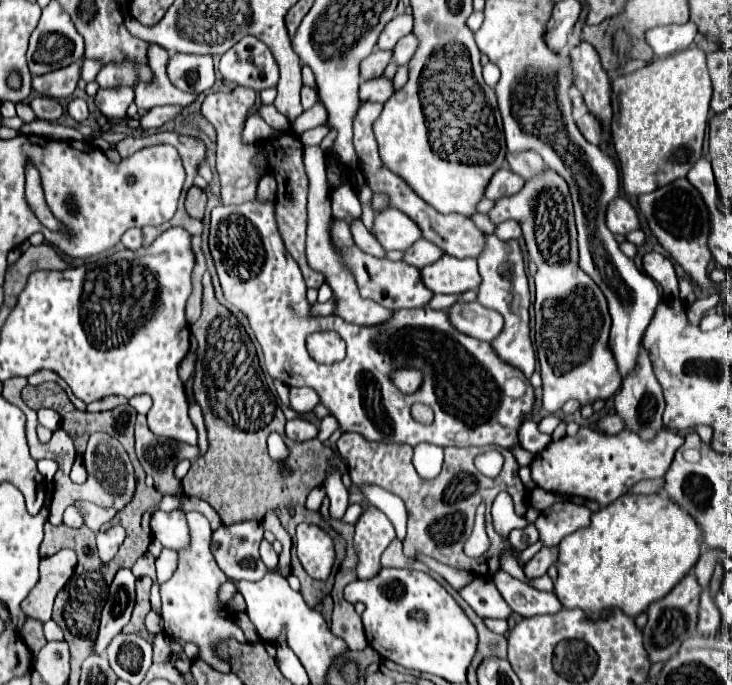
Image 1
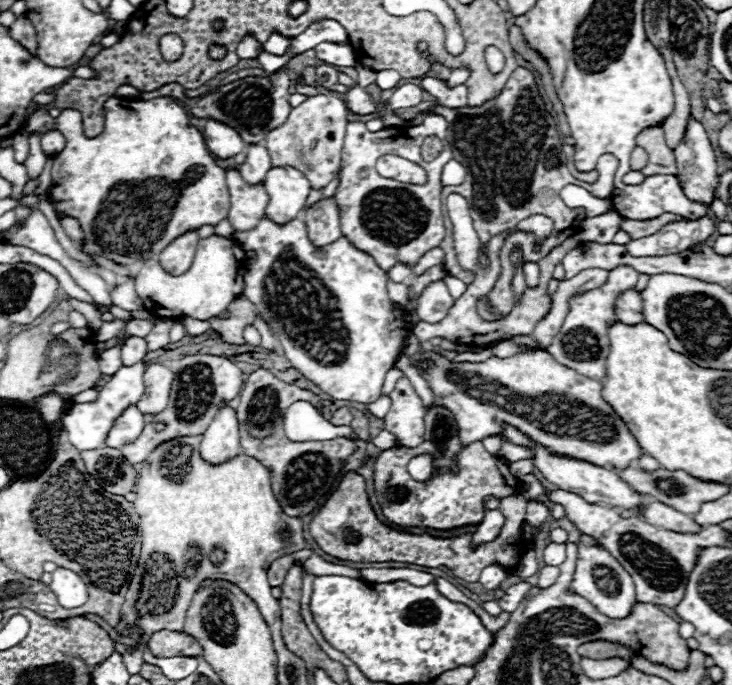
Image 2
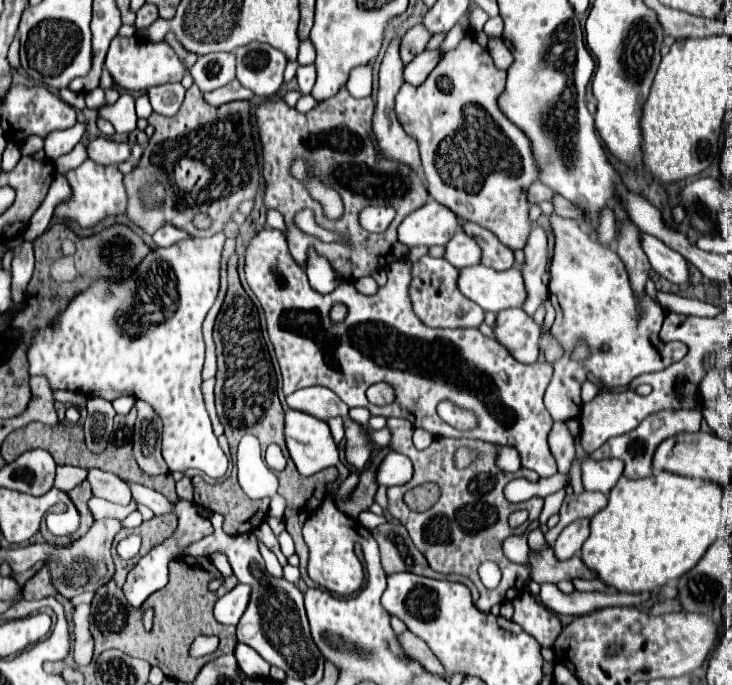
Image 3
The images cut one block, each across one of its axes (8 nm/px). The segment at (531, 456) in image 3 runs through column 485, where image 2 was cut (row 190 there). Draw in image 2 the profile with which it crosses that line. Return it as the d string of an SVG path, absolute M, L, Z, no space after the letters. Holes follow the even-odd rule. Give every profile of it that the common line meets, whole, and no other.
M440 114L426 116L420 126L392 126L380 132L370 132L362 120L348 122L342 148L340 182L334 194L342 218L342 234L348 238L348 242L362 248L362 252L368 252L368 256L372 256L386 272L392 268L392 264L406 264L414 268L428 250L440 246L446 234L440 210L440 174L448 160L452 160L452 148L446 142L446 120ZM426 136L438 136L444 142L442 154L432 162L426 162L420 154ZM384 154L396 154L422 164L422 168L428 172L428 184L418 188L414 184L382 178L374 164Z

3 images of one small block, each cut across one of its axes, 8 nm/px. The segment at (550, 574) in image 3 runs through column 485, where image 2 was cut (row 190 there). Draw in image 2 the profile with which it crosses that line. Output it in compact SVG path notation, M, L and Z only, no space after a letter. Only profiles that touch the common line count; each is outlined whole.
M516 68L512 72L512 76L508 78L502 94L496 100L486 102L482 108L458 108L458 110L448 110L442 106L436 106L434 110L438 110L440 114L446 116L448 122L448 136L446 140L450 142L452 150L454 150L454 160L458 160L464 168L466 168L466 180L460 186L444 186L442 188L442 200L446 200L446 196L450 192L458 192L462 194L468 204L470 204L470 214L474 220L474 230L480 238L480 244L486 246L486 242L490 242L492 236L504 232L506 228L514 228L520 220L534 216L534 214L544 214L554 222L554 230L550 240L544 242L542 250L538 254L532 252L532 260L538 262L542 260L552 248L560 246L568 234L560 234L566 228L572 226L572 230L578 230L580 222L586 218L584 216L584 208L568 208L562 198L560 198L560 190L568 184L576 184L586 188L594 198L610 198L612 194L612 186L614 186L614 173L618 160L612 154L605 154L599 158L599 178L596 184L586 184L586 182L578 182L566 168L566 156L562 152L562 140L560 134L556 130L556 120L546 112L544 108L544 100L538 94L536 88L536 80L534 74L528 72L526 68Z

